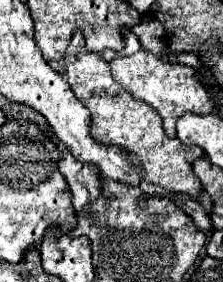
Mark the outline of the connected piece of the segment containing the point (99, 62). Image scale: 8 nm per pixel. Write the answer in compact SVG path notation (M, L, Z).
M81 31L73 33L73 39L65 57L67 83L71 85L77 99L91 111L91 133L103 145L117 145L135 153L143 165L143 179L163 187L171 193L185 193L191 199L201 197L201 181L195 177L191 165L195 159L203 157L205 151L199 147L187 147L179 139L169 139L161 127L161 119L155 109L141 103L125 87L121 87L109 69L109 63L101 59L99 53L91 53L85 47Z

